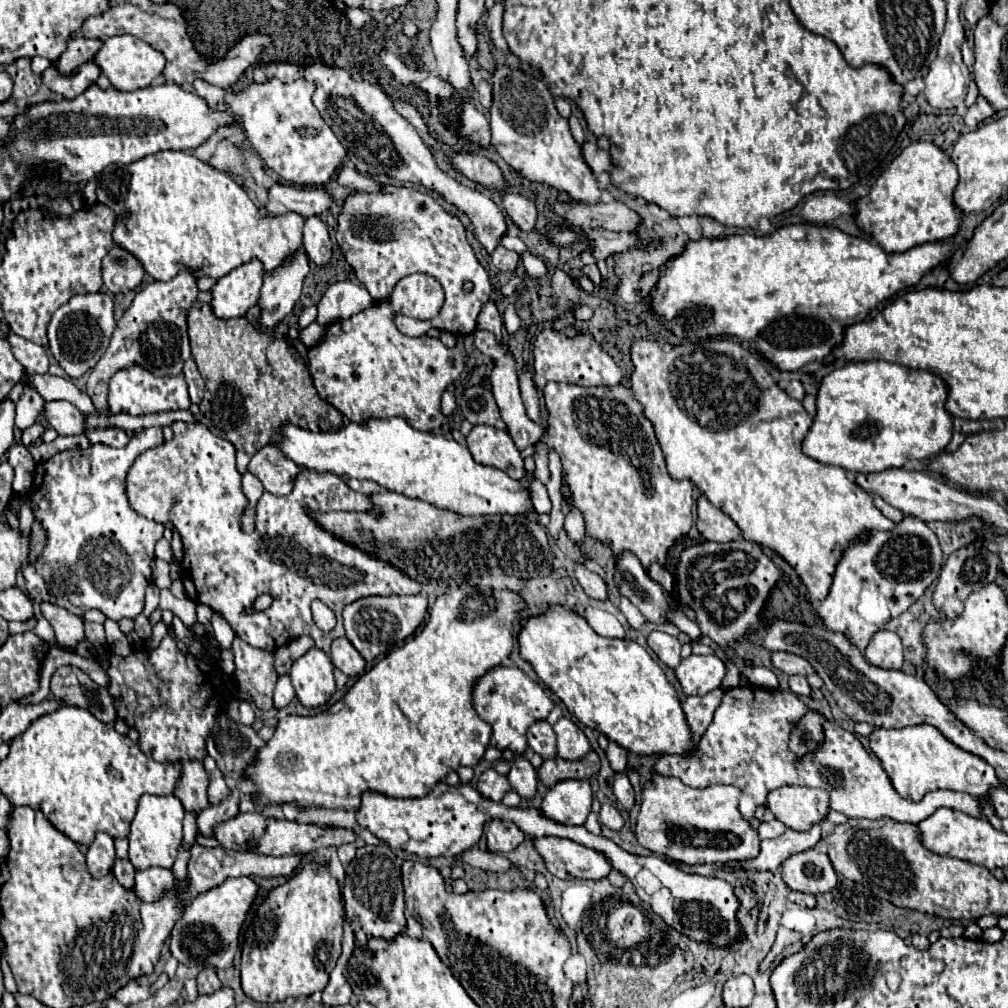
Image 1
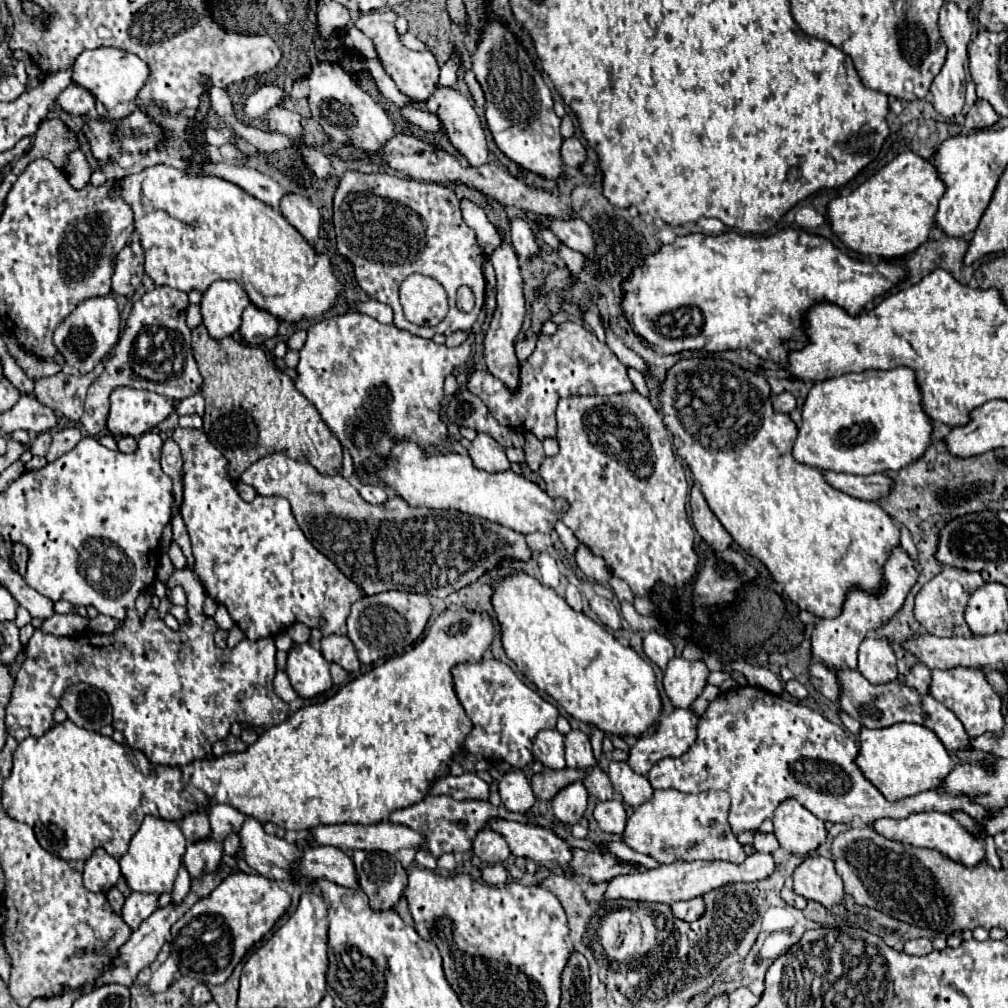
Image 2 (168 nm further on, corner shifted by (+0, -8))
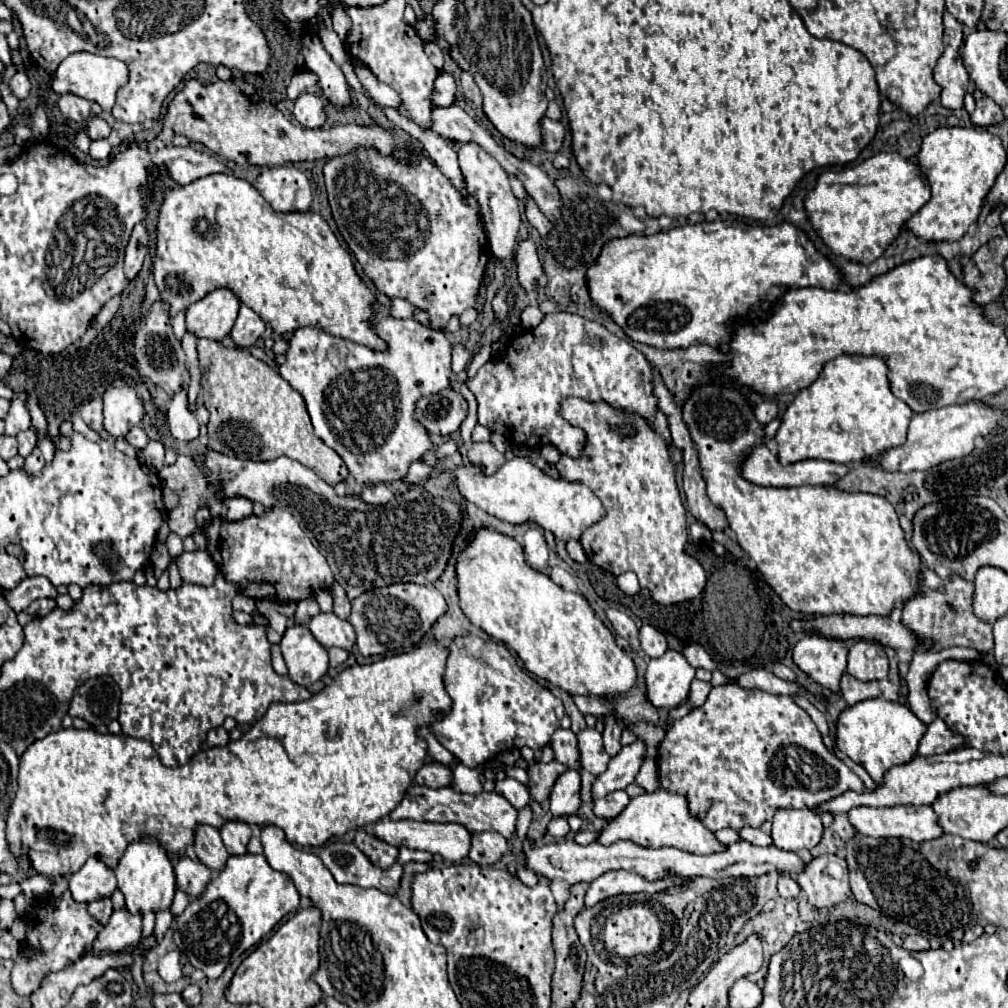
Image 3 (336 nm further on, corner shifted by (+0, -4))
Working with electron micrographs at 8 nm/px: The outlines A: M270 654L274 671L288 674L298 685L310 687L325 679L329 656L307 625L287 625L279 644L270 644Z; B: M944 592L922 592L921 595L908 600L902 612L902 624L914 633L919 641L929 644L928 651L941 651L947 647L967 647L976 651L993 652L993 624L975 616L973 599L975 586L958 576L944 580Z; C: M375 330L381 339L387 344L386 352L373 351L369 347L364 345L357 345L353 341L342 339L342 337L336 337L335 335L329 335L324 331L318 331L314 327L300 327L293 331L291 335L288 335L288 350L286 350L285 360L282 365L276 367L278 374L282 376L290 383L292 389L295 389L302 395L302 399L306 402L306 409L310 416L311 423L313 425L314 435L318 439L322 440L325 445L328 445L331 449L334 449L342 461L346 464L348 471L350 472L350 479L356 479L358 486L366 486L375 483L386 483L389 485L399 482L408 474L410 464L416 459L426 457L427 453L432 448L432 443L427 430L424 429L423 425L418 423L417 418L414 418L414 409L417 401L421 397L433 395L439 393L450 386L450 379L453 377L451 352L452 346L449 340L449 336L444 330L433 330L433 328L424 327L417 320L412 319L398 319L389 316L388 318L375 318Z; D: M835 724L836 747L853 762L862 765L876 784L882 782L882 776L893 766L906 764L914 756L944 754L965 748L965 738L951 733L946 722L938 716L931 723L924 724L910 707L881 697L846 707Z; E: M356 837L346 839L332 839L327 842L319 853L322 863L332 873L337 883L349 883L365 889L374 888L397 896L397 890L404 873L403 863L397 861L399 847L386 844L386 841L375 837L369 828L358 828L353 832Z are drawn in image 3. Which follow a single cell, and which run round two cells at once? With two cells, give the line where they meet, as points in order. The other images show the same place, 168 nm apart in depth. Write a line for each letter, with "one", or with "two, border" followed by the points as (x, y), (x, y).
A: two, border (279, 644), (283, 659), (287, 673)
B: one
C: one
D: two, border (926, 724), (925, 730), (917, 743), (917, 755)
E: two, border (350, 840), (371, 862), (381, 868), (386, 868), (396, 861)

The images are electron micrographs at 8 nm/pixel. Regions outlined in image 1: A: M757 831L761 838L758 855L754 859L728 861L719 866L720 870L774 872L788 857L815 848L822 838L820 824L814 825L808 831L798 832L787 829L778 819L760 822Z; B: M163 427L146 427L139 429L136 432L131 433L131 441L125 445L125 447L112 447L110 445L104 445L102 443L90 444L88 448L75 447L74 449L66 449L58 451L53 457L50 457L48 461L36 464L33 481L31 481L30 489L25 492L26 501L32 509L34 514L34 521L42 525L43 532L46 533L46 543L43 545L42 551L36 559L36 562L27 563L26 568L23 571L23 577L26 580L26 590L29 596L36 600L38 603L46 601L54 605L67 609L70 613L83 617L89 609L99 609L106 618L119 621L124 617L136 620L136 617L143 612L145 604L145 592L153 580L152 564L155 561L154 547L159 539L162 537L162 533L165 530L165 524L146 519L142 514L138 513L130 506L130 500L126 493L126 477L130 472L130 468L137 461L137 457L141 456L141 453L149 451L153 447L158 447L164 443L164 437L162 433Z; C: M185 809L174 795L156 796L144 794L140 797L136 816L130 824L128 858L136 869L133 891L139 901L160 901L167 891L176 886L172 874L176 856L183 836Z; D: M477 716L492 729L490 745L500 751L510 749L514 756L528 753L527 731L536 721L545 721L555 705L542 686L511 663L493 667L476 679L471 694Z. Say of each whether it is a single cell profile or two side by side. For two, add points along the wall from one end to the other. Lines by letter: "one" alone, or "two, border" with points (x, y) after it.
A: two, border (786, 828), (779, 836), (761, 839)
B: one
C: two, border (171, 870), (162, 867), (151, 867), (137, 872)
D: one

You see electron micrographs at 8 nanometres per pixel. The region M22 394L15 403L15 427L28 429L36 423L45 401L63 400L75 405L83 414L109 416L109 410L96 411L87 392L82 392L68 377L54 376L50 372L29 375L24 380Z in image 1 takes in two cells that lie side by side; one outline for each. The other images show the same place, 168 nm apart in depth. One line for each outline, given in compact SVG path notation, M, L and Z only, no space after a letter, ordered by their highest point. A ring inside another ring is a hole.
M50 372L43 374L29 375L24 380L26 383L31 383L38 393L42 394L45 401L63 400L75 405L83 414L95 414L101 416L109 416L111 413L109 410L103 412L96 411L92 400L90 400L87 392L82 392L72 380L68 377L54 376Z
M25 383L20 399L15 403L15 427L23 430L34 425L42 412L44 402L42 394L31 383Z

